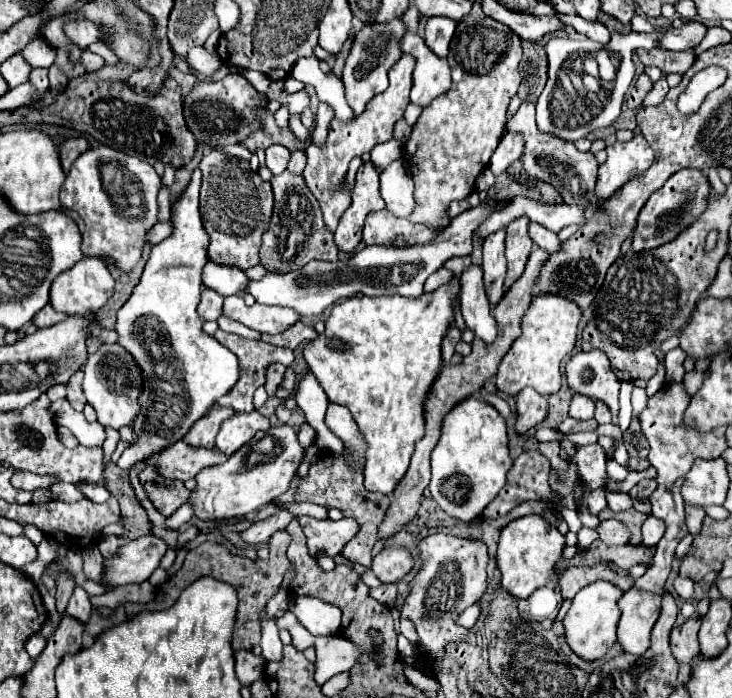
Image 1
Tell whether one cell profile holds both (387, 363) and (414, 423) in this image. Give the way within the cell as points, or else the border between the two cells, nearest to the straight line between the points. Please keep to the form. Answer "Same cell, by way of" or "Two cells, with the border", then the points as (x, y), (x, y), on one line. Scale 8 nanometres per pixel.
Same cell, by way of (399, 378), (411, 428)

